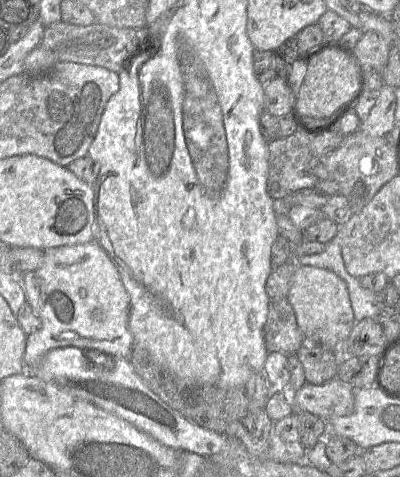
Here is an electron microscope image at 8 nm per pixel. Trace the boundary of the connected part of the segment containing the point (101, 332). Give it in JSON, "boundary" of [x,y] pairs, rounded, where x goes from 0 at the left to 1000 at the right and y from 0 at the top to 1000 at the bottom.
{"boundary":[[[240,503],[110,524],[105,556],[50,577],[65,631],[98,669],[95,690],[68,704],[60,742],[68,780],[123,736],[155,727],[233,732],[325,753],[333,730],[323,690],[328,627],[288,553]]]}

